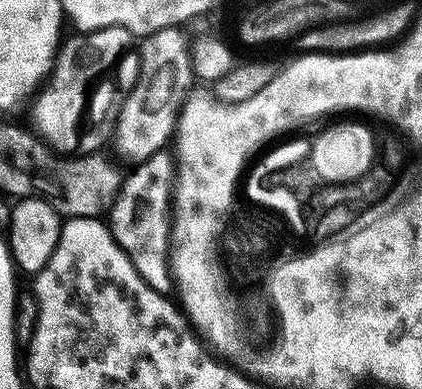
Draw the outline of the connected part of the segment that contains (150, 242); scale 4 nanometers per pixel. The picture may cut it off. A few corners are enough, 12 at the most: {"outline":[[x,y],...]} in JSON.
{"outline":[[163,150],[123,179],[114,241],[152,290],[172,288],[176,166]]}

